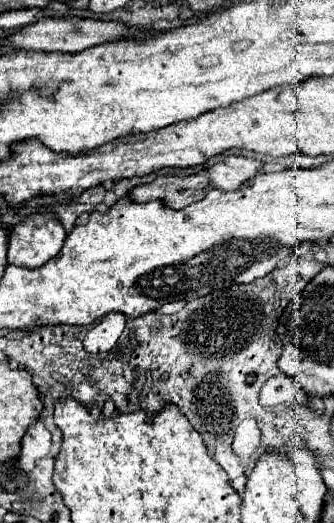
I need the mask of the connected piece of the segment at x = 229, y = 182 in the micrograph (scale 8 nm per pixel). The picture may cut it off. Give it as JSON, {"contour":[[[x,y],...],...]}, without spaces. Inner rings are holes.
{"contour":[[[221,156],[219,162],[205,168],[211,188],[237,190],[241,182],[253,178],[261,168],[261,162],[245,156]]]}

